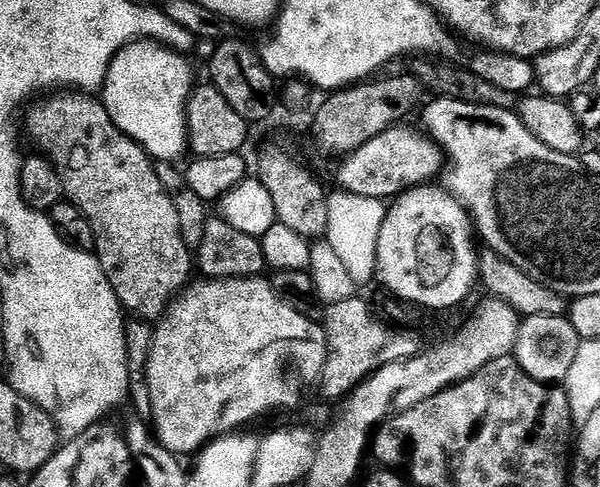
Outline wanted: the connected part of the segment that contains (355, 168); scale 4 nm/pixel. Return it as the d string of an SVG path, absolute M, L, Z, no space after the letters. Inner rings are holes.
M405 127L388 129L383 135L375 135L371 143L363 143L355 152L340 158L337 181L346 193L364 197L396 199L407 187L432 182L432 177L442 172L443 154L431 137L415 133Z

